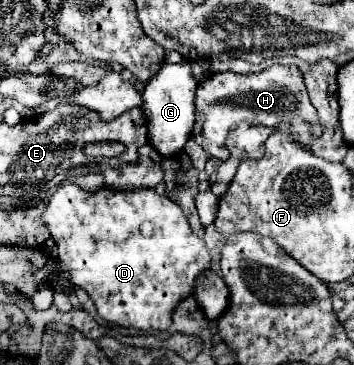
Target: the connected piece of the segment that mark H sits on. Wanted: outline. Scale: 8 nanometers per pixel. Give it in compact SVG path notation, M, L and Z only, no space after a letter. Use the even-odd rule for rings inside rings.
M272 65L260 73L252 75L236 75L236 73L216 73L210 79L200 81L198 91L196 91L196 121L192 129L192 137L202 145L208 155L224 161L228 159L228 151L222 151L222 145L228 137L228 129L238 123L238 121L248 121L254 125L266 125L266 127L276 127L284 121L290 121L292 117L304 117L314 135L320 135L322 129L318 127L318 117L316 109L310 102L308 91L302 85L302 80L290 81L291 74L301 74L300 70L291 65L287 69L283 65ZM289 69L292 71L290 72ZM287 76L289 76L289 79ZM200 125L200 127L198 127Z

